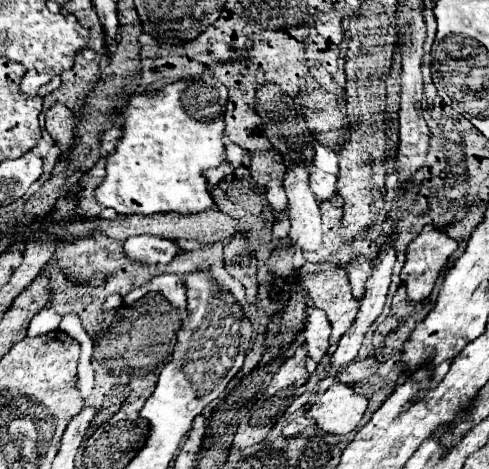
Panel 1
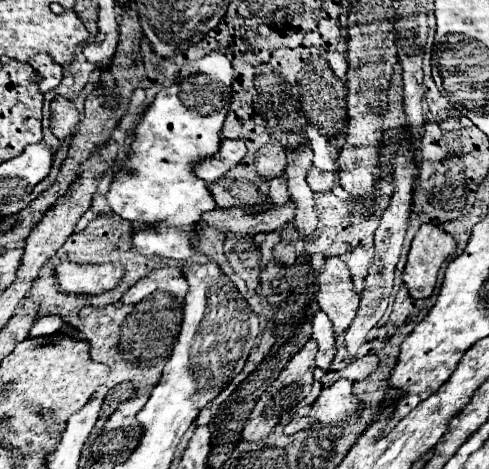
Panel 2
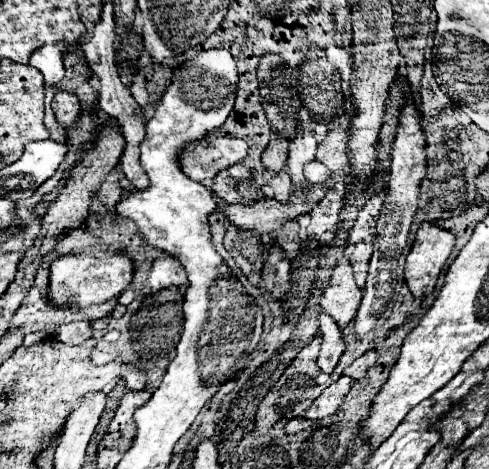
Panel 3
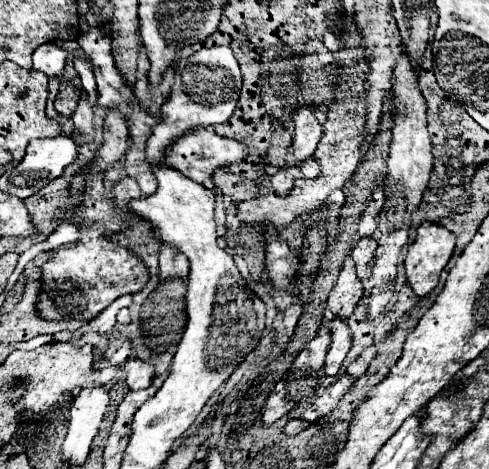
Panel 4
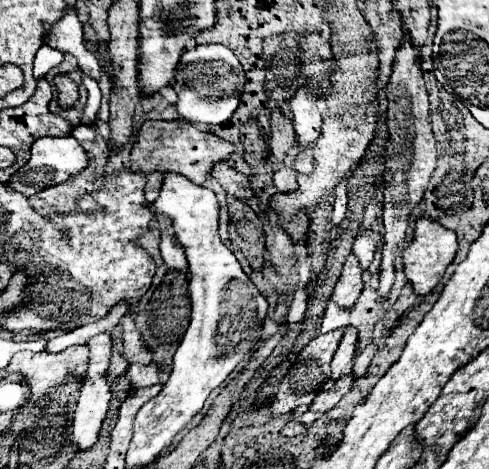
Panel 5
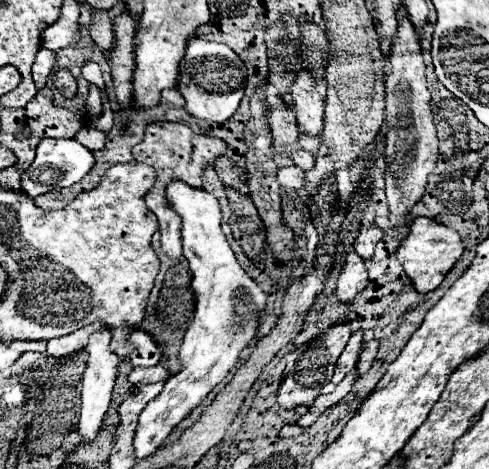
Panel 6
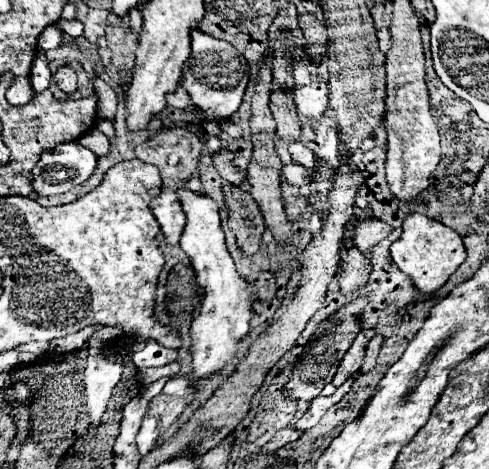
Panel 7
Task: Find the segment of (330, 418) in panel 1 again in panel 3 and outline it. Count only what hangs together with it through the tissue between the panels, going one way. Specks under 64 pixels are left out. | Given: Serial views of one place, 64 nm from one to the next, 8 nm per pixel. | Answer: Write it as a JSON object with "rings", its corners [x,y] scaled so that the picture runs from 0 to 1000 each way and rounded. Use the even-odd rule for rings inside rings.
{"rings":[[[695,802],[691,814],[683,814],[679,823],[663,827],[658,840],[638,857],[638,866],[626,874],[626,891],[638,896],[658,896],[671,887],[683,887],[687,874],[695,870],[703,844],[716,836],[720,827],[720,806],[712,802]]]}

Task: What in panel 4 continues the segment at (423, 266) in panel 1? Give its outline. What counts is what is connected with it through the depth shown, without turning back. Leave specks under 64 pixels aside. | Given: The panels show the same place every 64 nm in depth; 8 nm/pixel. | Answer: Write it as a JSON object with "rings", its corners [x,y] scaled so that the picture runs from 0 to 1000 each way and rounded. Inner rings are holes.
{"rings":[[[863,473],[855,482],[851,512],[843,516],[826,554],[834,610],[855,631],[871,631],[892,614],[900,580],[916,563],[928,525],[933,503],[908,482],[883,473]]]}

